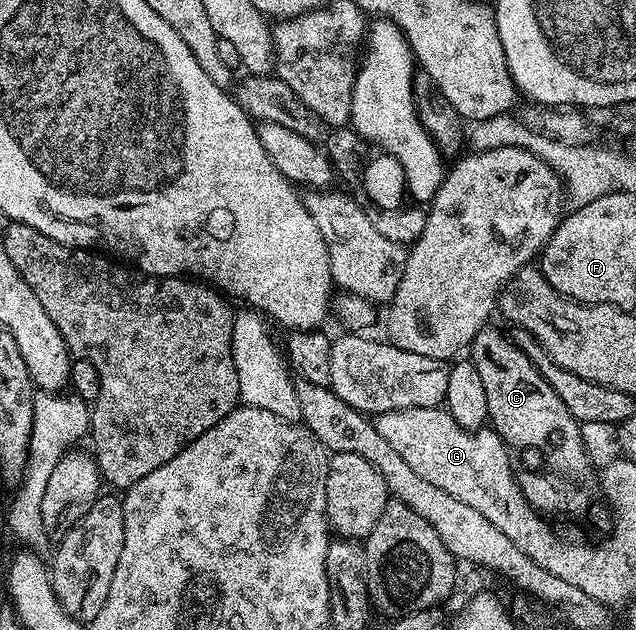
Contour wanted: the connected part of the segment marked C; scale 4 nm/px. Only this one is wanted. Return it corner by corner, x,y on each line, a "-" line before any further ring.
494,327
482,329
471,340
469,359
473,367
477,367
477,376
485,387
490,428
512,450
532,449
540,453
547,464
544,477
539,473
518,474
519,489
525,499
543,515
572,513
575,517
585,516
595,497
597,501
596,486
592,478
591,481
587,478
593,472
593,466
582,445
580,422
576,421
569,407
561,403
561,395
545,383
537,367
516,347
514,340

